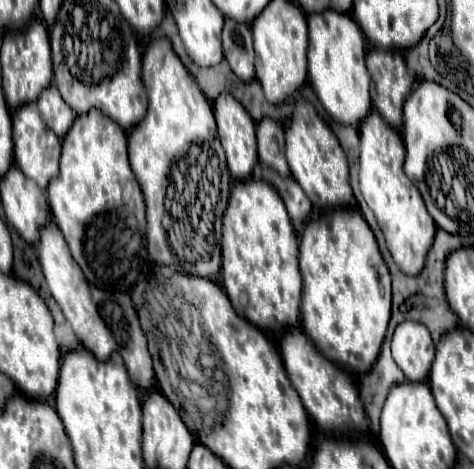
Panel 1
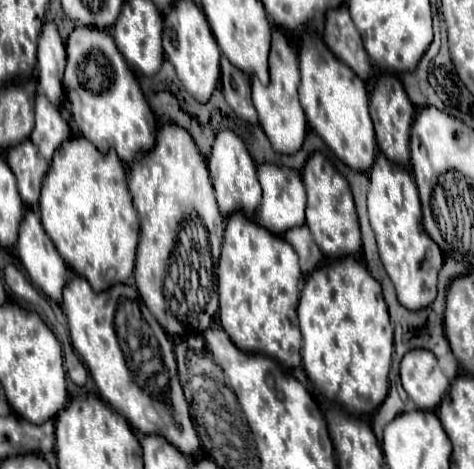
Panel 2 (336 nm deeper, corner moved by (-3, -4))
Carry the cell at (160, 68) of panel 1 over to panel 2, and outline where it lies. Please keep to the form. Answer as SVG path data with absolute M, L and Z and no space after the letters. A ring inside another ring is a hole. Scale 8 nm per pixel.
M163 123L163 127L159 129L157 145L151 149L151 153L149 151L143 153L141 159L131 165L129 191L141 221L137 265L133 271L135 285L143 303L159 321L159 325L165 329L165 333L177 339L177 333L173 333L173 315L163 297L163 281L169 269L171 253L177 243L177 235L183 223L189 221L195 213L209 233L207 237L209 237L213 261L219 261L221 241L223 241L223 217L219 209L215 209L215 193L211 189L207 163L197 151L191 135L173 123Z

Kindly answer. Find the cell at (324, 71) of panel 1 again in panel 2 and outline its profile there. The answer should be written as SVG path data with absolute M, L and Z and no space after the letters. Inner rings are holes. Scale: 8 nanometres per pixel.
M305 31L301 37L298 51L301 83L299 85L299 101L305 111L309 127L325 141L325 145L333 151L333 155L351 167L353 171L367 173L375 163L377 141L369 115L369 95L365 83L343 65L311 31Z

